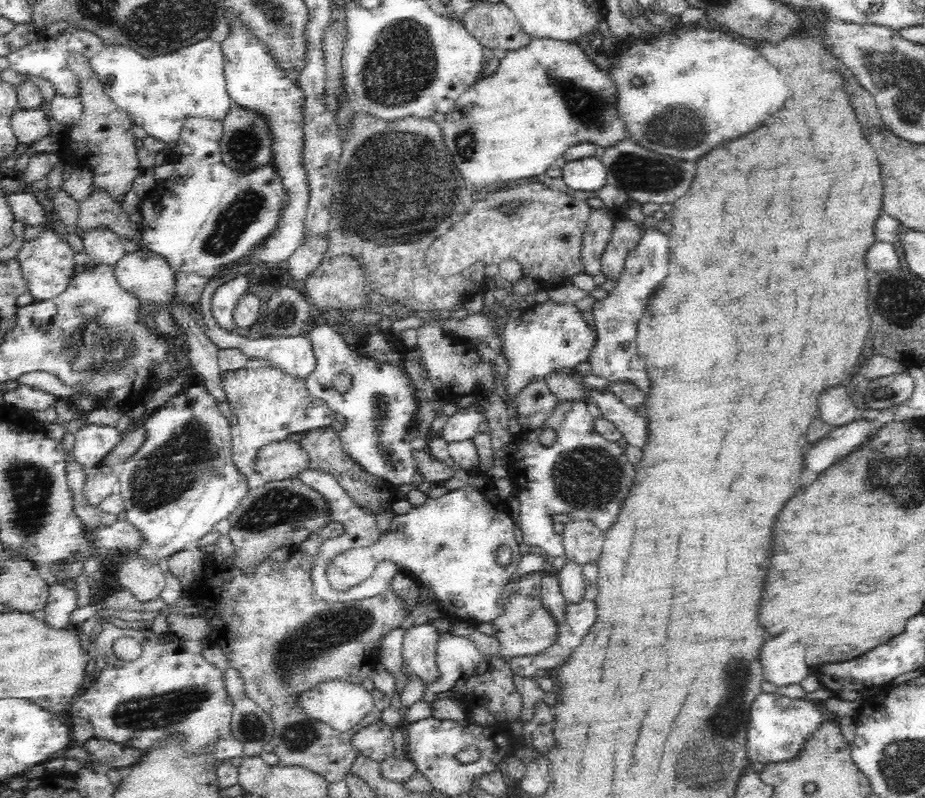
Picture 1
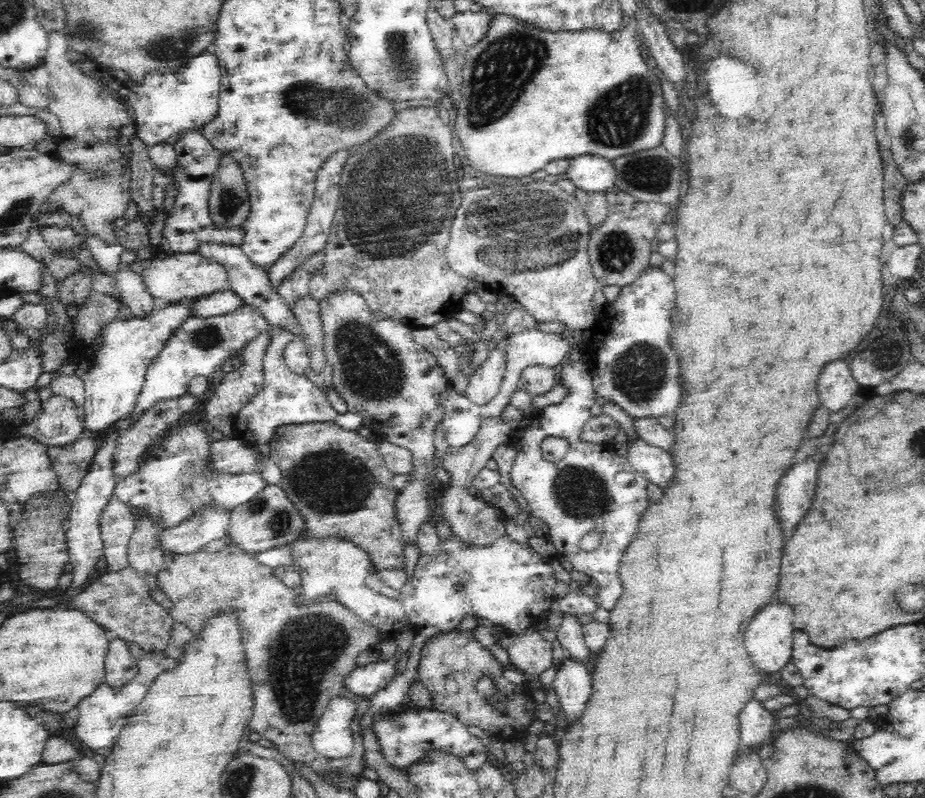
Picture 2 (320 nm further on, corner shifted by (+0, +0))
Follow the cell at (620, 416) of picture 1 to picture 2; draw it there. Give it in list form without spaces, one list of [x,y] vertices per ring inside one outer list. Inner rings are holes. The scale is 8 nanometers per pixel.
[[[638,436],[628,438],[626,460],[643,473],[648,482],[664,488],[674,476],[672,455]]]

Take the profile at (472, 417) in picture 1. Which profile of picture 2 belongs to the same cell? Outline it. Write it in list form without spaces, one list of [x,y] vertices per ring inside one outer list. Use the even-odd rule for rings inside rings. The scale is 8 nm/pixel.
[[[496,340],[495,343],[498,345],[490,348],[487,360],[469,377],[469,383],[464,391],[465,401],[476,406],[486,406],[499,392],[506,357],[504,357],[503,343]]]

